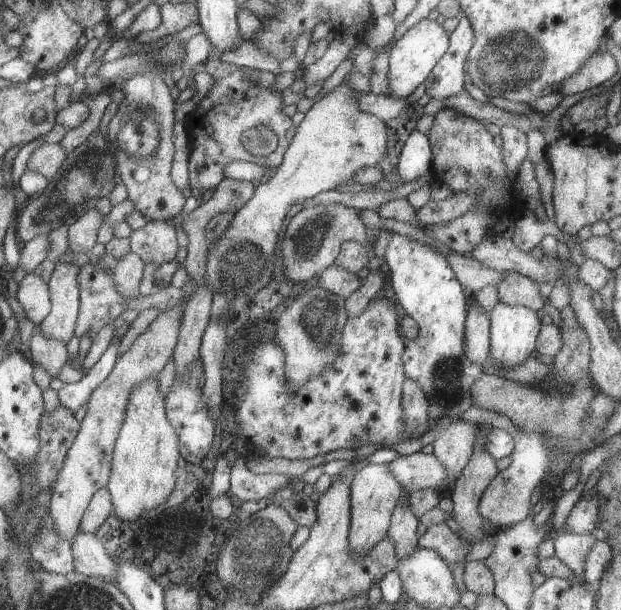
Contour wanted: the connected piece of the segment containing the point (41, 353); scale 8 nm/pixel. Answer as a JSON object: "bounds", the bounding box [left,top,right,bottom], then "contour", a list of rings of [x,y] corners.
{"bounds":[28,324,70,377],"contour":[[[36,324],[30,340],[30,355],[28,355],[33,365],[41,365],[51,377],[57,377],[59,371],[70,362],[68,357],[69,349],[65,343],[47,339],[41,325]]]}

